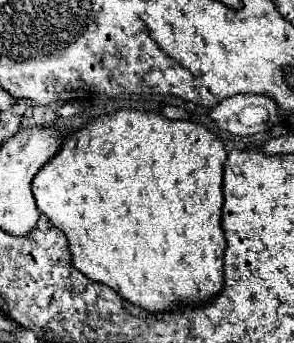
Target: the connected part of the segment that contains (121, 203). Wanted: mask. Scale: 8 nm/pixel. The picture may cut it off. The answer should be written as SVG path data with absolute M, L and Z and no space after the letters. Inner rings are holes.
M118 110L114 114L96 116L86 126L70 132L58 150L34 176L32 180L32 192L36 196L36 206L42 214L46 214L56 228L60 228L70 244L72 252L72 264L88 278L102 282L110 288L114 288L124 300L138 304L146 312L164 312L178 302L186 304L200 304L216 296L222 286L222 264L224 264L224 250L226 250L226 238L222 230L222 206L224 206L224 194L222 194L222 170L226 162L226 150L224 140L208 130L202 124L186 122L186 120L168 120L166 116L158 112L148 110Z

